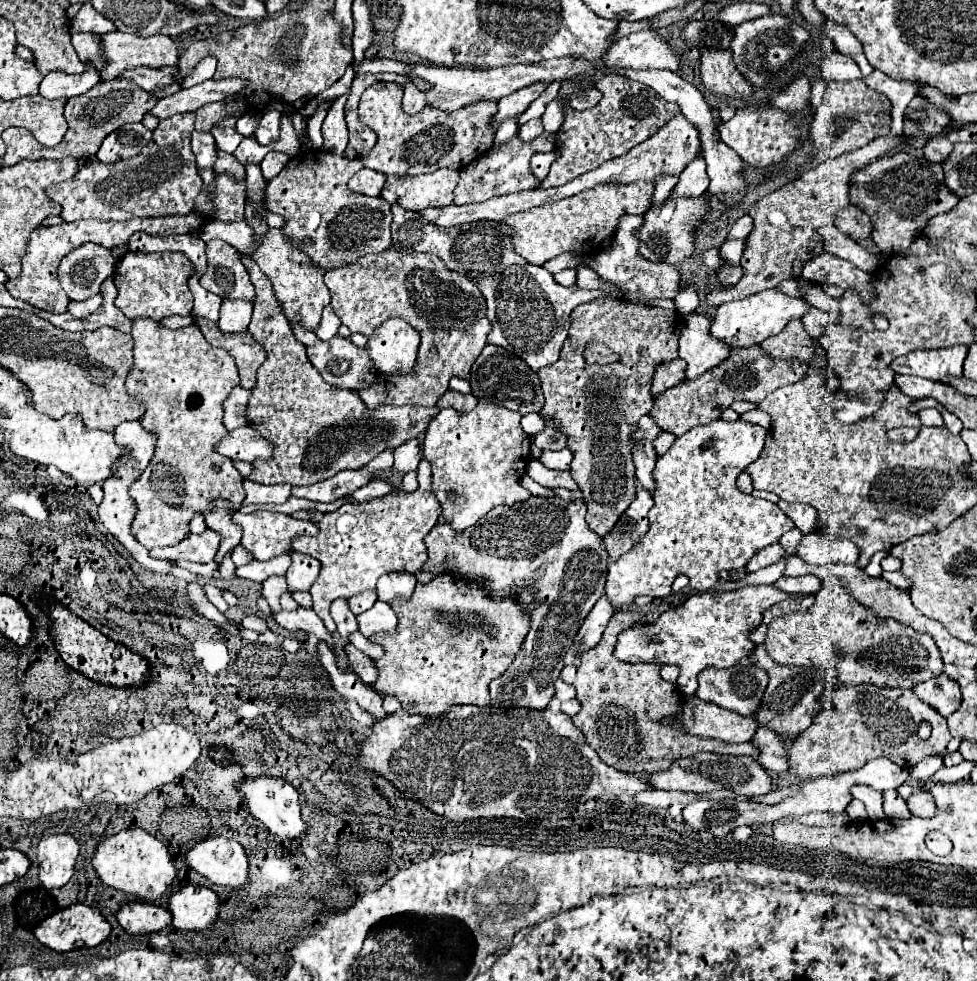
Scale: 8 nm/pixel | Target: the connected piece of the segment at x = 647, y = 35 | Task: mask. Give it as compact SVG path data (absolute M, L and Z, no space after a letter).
M653 29L631 33L609 47L605 67L621 69L669 69L679 73L679 61L667 41Z

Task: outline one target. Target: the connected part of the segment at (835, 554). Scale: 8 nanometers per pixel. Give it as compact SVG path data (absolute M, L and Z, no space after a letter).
M809 533L803 537L797 555L811 565L827 565L827 563L845 563L857 565L861 557L861 549L851 539L825 537L821 533Z

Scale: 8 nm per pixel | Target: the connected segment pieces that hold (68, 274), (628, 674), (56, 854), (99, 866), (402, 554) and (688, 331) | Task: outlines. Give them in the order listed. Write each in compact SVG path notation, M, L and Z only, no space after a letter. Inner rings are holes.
M85 243L73 249L59 265L59 281L71 301L85 301L99 293L99 285L115 271L115 259L109 249Z
M635 611L615 613L599 645L585 651L579 657L577 679L573 687L577 689L581 711L573 717L573 723L581 727L587 743L599 753L599 757L607 765L635 775L669 769L669 763L673 763L675 759L693 755L697 751L713 751L723 755L747 755L757 759L759 751L751 743L727 745L715 739L701 739L701 737L687 735L679 723L673 723L673 725L659 723L659 719L677 713L679 701L681 701L679 687L661 679L659 675L661 667L657 663L629 665L613 657L617 633L633 627L635 623L643 623L639 613Z
M71 835L43 837L37 847L39 879L43 887L63 887L75 873L75 861L79 857L79 843Z
M125 829L107 837L93 855L93 867L105 885L137 895L143 901L159 899L177 879L177 867L173 865L167 845L143 829Z
M421 459L419 467L417 467L417 479L419 479L419 487L413 493L391 491L389 497L375 497L375 499L365 501L365 503L345 501L333 513L319 513L315 509L293 513L295 519L317 521L319 529L321 529L321 533L315 537L301 535L301 537L293 539L293 551L309 553L311 557L321 561L321 573L311 587L311 597L313 597L313 611L325 621L325 627L329 633L335 633L335 621L329 615L329 605L335 599L349 599L357 593L373 591L377 585L377 579L381 575L387 575L387 573L411 573L411 575L415 575L415 571L421 571L421 567L425 565L427 547L423 543L423 537L435 527L437 517L441 513L441 507L439 507L437 499L433 499L433 493L431 493L431 467L429 467L427 459Z
M703 315L685 319L683 335L679 339L679 357L687 361L687 379L697 379L730 355L730 347L709 333L710 322Z

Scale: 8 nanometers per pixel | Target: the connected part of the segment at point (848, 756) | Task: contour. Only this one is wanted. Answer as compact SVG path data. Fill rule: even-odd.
M945 673L937 675L937 679L919 683L913 691L899 687L883 689L871 683L843 685L840 681L833 690L829 684L829 689L819 697L819 703L823 705L819 715L789 749L789 773L799 781L817 779L821 775L837 775L841 771L855 771L875 757L889 757L899 767L911 769L931 753L945 755L945 747L951 741L945 717L959 707L961 691L959 683L949 679ZM921 721L929 721L933 725L933 735L927 741L917 737L917 725Z

